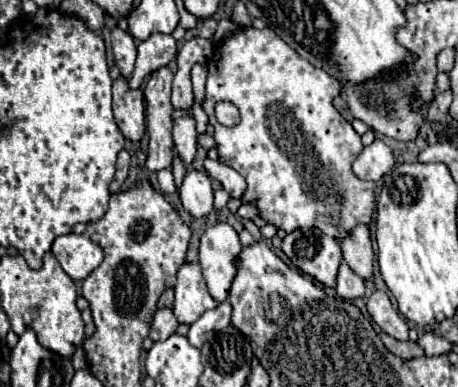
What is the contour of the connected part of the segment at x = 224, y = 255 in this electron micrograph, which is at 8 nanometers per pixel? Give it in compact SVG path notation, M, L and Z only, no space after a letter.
M221 221L213 227L207 227L201 235L201 247L199 247L199 263L203 269L203 277L207 281L209 293L217 301L225 301L229 295L231 281L235 277L235 257L241 251L239 235L237 231Z

